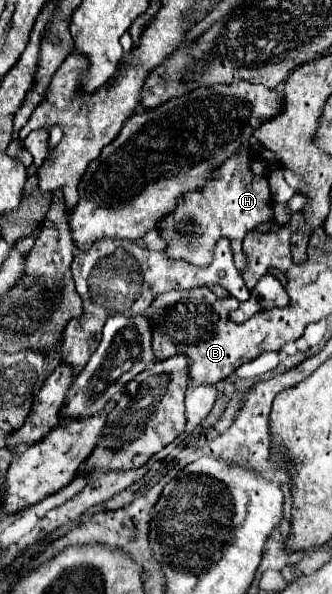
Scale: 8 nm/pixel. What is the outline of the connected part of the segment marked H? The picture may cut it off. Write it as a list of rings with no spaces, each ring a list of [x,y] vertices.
[[[239,148],[237,154],[233,154],[227,162],[223,162],[219,170],[215,170],[211,184],[203,186],[203,190],[191,190],[189,194],[179,198],[177,208],[171,214],[167,214],[157,224],[157,228],[163,234],[165,254],[169,258],[185,260],[199,268],[205,268],[213,262],[217,240],[229,238],[235,266],[243,270],[245,258],[241,244],[245,234],[271,218],[273,218],[273,198],[269,192],[265,166],[261,160],[259,162],[251,160],[249,150]]]

